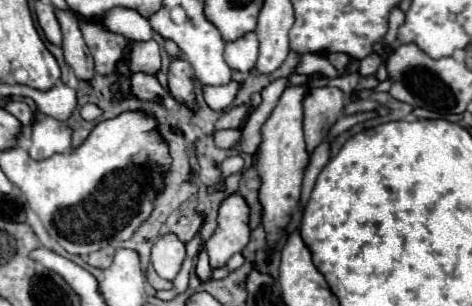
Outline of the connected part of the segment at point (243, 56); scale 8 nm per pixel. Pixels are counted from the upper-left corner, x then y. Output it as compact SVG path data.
M247 33L247 35L239 37L237 41L231 41L225 45L225 61L231 69L241 71L241 73L249 73L255 67L257 49L259 49L257 35Z

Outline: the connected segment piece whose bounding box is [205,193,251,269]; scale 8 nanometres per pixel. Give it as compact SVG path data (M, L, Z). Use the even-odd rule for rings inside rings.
M239 193L229 195L219 207L219 227L207 241L211 269L221 269L231 255L241 253L249 241L249 207Z

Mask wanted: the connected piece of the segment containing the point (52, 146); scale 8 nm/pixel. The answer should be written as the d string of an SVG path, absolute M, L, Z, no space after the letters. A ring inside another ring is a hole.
M39 113L39 121L33 127L33 137L31 137L31 147L29 155L37 161L49 159L55 153L63 153L71 147L71 129L43 113Z

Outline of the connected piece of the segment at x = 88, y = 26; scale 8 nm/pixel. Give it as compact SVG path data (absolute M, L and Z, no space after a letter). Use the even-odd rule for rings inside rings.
M79 23L79 25L81 25L83 39L95 59L97 73L109 75L123 53L125 37L117 33L107 33L99 23Z

